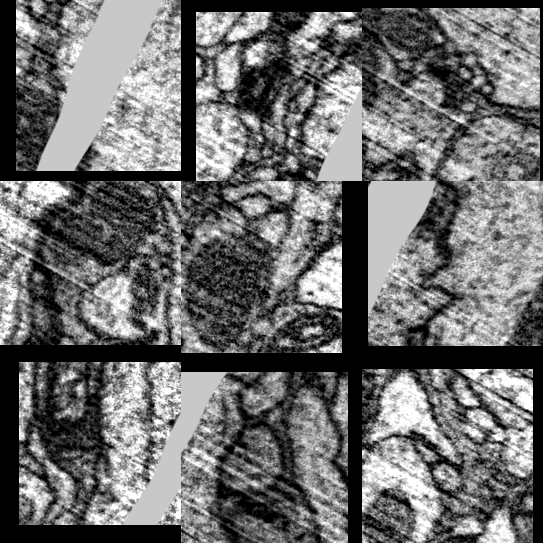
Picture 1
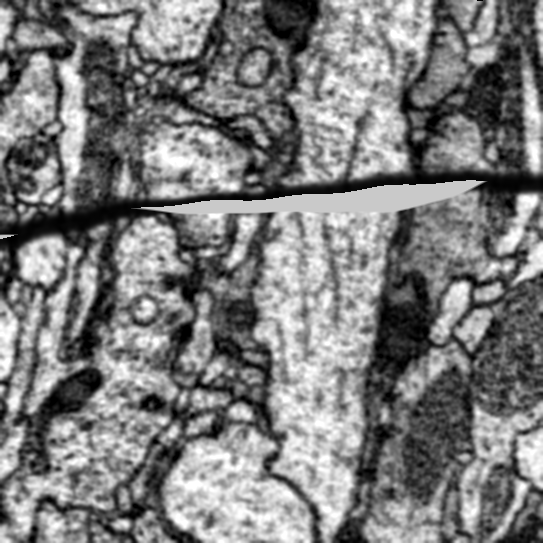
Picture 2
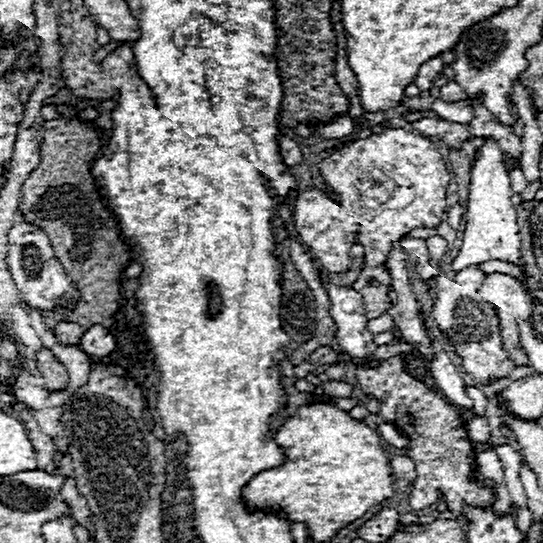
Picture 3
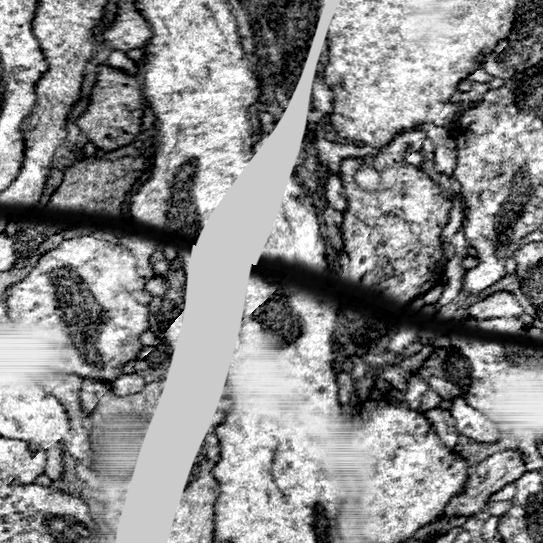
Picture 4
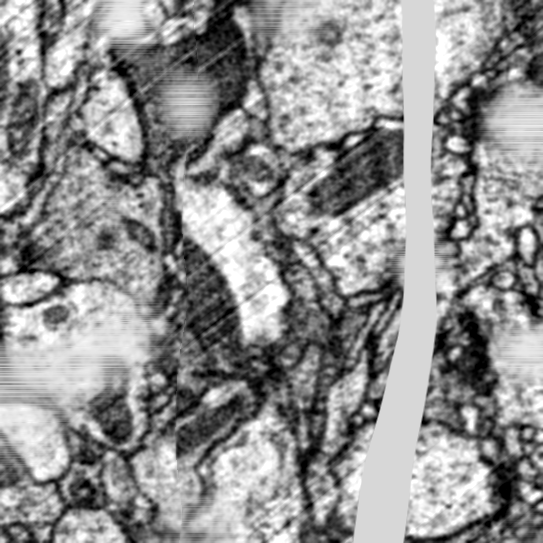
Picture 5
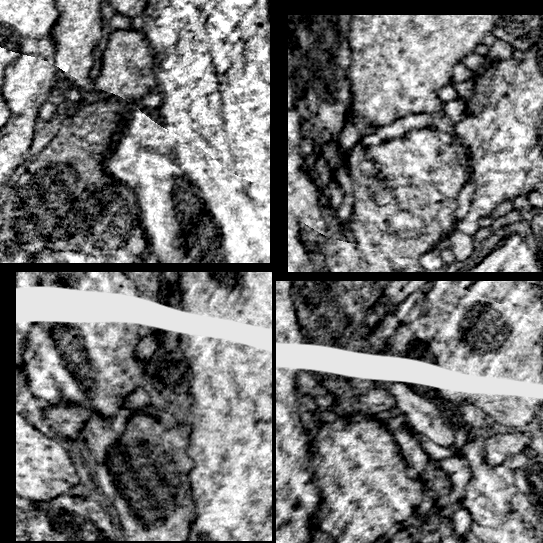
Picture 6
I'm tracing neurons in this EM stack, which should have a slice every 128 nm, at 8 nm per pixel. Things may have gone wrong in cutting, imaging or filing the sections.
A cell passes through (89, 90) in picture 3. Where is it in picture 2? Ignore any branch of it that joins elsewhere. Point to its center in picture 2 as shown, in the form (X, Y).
(448, 63)

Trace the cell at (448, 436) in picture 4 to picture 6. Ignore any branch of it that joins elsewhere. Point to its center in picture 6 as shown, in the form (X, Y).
(413, 455)

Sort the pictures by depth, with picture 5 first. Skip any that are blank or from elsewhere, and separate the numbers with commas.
5, 4, 6, 1, 3, 2

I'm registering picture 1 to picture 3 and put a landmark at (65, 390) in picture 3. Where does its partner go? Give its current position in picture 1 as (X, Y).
(278, 218)

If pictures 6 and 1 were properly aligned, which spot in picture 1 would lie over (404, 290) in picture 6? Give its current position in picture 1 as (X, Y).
(466, 481)

